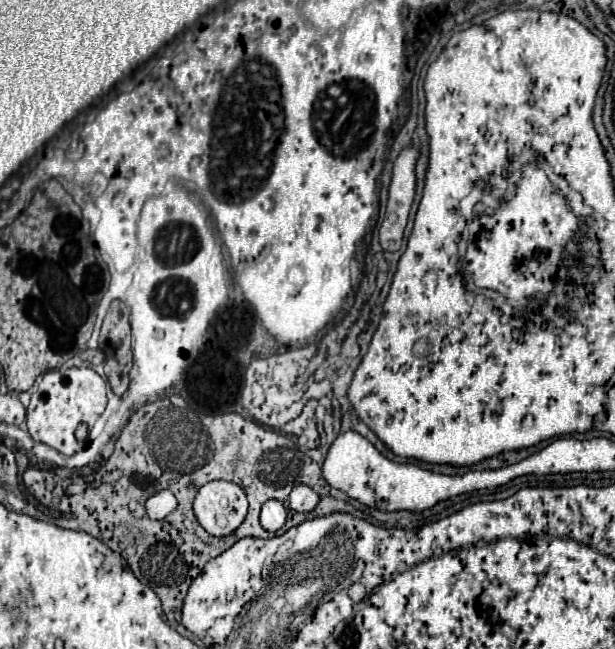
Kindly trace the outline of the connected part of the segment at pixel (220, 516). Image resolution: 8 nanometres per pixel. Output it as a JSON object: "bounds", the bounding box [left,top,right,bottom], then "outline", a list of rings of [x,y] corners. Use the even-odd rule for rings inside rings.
{"bounds":[194,480,248,536],"outline":[[[212,480],[198,490],[194,514],[210,536],[230,536],[248,514],[246,492],[234,482]]]}

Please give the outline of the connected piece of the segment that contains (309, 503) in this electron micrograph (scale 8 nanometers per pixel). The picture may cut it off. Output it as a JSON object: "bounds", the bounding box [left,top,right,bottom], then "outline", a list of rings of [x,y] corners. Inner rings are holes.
{"bounds":[290,484,320,512],"outline":[[[298,484],[290,492],[290,508],[296,512],[312,512],[318,502],[320,496],[306,484]]]}

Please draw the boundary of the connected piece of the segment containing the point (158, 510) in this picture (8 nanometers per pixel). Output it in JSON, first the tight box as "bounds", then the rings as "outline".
{"bounds":[146,490,178,520],"outline":[[[162,490],[154,496],[150,496],[146,502],[146,510],[148,510],[148,516],[152,520],[164,520],[176,508],[178,508],[178,500],[170,490]]]}

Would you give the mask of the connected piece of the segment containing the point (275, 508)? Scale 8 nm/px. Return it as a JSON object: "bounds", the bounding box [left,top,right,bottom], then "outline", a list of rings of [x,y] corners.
{"bounds":[260,500,286,532],"outline":[[[268,500],[264,506],[262,506],[262,512],[260,512],[260,524],[268,530],[268,532],[276,532],[284,526],[286,522],[286,508],[282,502],[278,500]]]}

